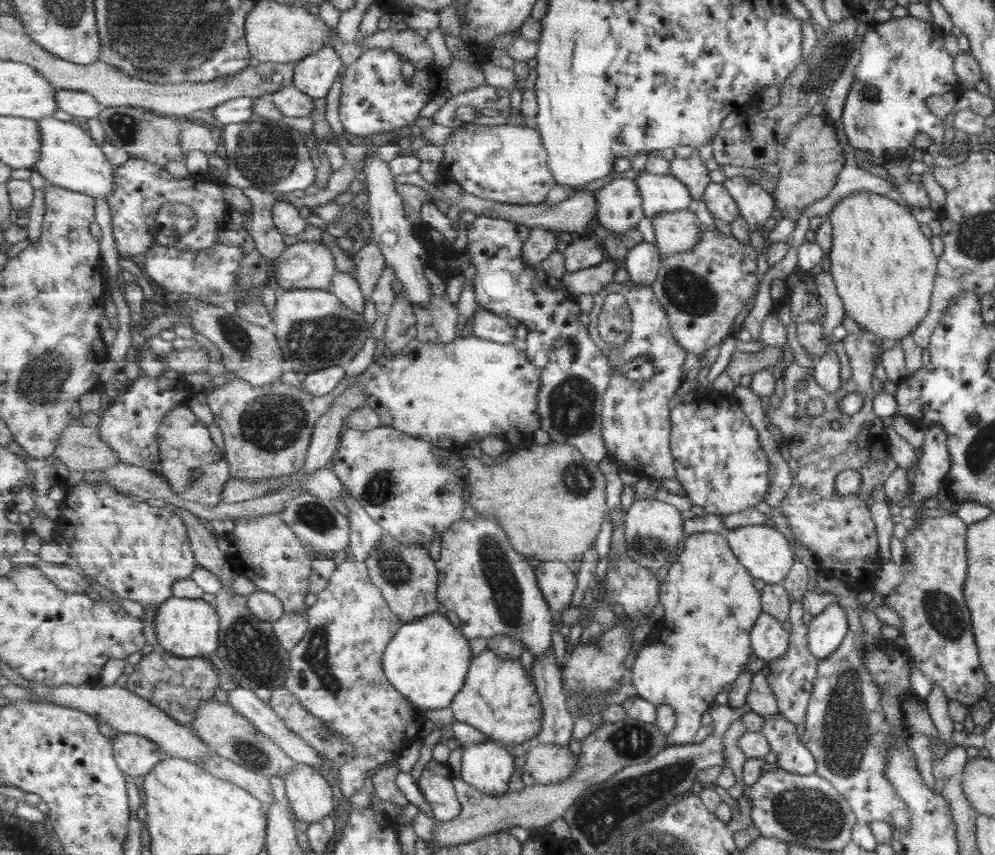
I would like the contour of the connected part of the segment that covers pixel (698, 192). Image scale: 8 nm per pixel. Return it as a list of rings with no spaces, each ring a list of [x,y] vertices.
[[[695,150],[689,158],[675,156],[671,161],[672,175],[691,189],[693,200],[701,200],[705,187],[711,183],[709,170],[703,165],[703,160],[699,156],[699,150]]]

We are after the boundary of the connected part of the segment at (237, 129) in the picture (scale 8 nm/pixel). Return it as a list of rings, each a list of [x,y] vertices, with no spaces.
[[[254,115],[248,122],[227,124],[220,127],[222,130],[223,144],[225,145],[227,160],[231,160],[231,174],[233,168],[239,170],[243,177],[252,183],[252,187],[262,191],[295,192],[295,190],[307,190],[317,178],[316,157],[305,146],[305,135],[293,130],[285,122],[270,120]]]

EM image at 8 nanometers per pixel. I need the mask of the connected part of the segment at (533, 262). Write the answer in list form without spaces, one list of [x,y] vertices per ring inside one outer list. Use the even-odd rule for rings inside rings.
[[[533,227],[529,239],[524,243],[523,255],[529,268],[541,268],[542,262],[560,247],[553,236],[555,231]]]

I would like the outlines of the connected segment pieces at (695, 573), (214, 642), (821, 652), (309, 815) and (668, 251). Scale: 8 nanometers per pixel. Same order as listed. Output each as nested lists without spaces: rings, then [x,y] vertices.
[[[715,532],[688,535],[675,557],[660,585],[664,607],[660,643],[643,645],[629,671],[639,697],[657,706],[670,704],[677,712],[676,728],[668,738],[671,747],[695,742],[701,714],[715,694],[729,692],[739,678],[751,654],[749,626],[762,614],[752,575],[736,559],[725,536]]]
[[[169,598],[165,603],[160,604],[156,610],[155,617],[155,633],[157,641],[161,648],[168,653],[183,659],[191,659],[196,657],[207,657],[211,653],[218,651],[220,647],[220,614],[217,613],[213,603],[207,604],[201,599],[191,598]]]
[[[829,603],[809,622],[807,632],[808,650],[819,661],[829,657],[849,633],[845,612],[837,603]]]
[[[297,763],[297,770],[286,778],[285,784],[297,820],[313,824],[334,812],[333,788],[313,765]]]
[[[694,208],[659,213],[651,219],[656,236],[656,244],[660,249],[662,260],[677,252],[691,252],[700,243],[702,225],[694,214]]]

